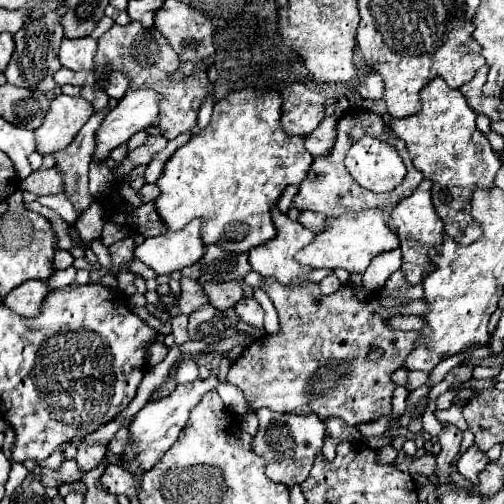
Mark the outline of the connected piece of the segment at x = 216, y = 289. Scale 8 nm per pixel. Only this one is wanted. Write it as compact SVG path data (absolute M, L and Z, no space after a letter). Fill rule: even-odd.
M231 280L231 282L219 282L219 284L217 282L207 282L203 286L203 290L209 296L211 306L221 310L221 312L233 308L243 298L243 288L235 280Z

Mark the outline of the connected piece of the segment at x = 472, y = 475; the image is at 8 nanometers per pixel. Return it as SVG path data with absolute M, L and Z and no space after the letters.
M475 444L459 458L459 462L457 462L457 470L467 478L467 480L471 480L473 484L477 484L479 482L479 472L481 470L485 470L485 466L489 464L489 458L487 458L487 454L485 452L481 452Z

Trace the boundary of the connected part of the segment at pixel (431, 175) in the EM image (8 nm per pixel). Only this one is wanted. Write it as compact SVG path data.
M435 78L421 90L421 112L403 120L391 120L393 132L407 144L413 166L429 180L433 180L431 196L439 218L443 220L445 234L457 244L469 246L481 238L483 228L471 218L471 198L475 188L489 190L501 160L493 152L489 140L475 126L475 112L469 108L465 96Z

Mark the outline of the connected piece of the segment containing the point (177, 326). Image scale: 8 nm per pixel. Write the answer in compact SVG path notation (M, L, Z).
M178 314L171 318L172 334L175 338L175 344L184 344L189 340L187 326L188 316L184 314Z

